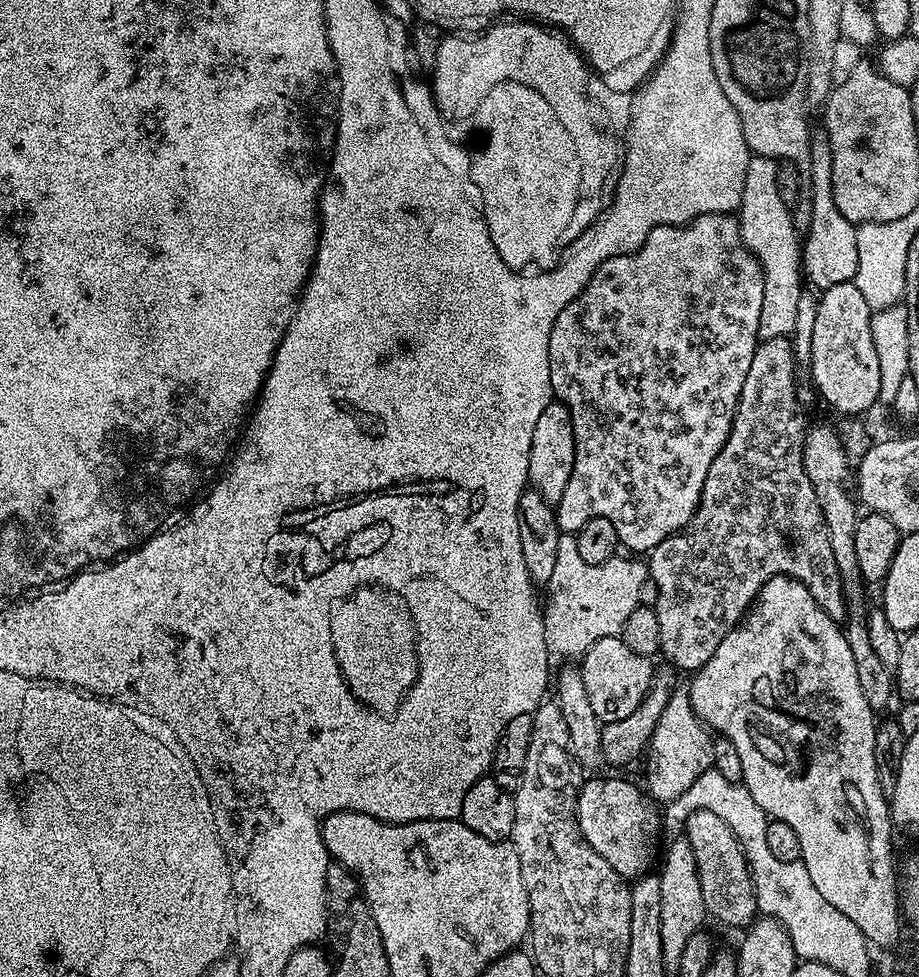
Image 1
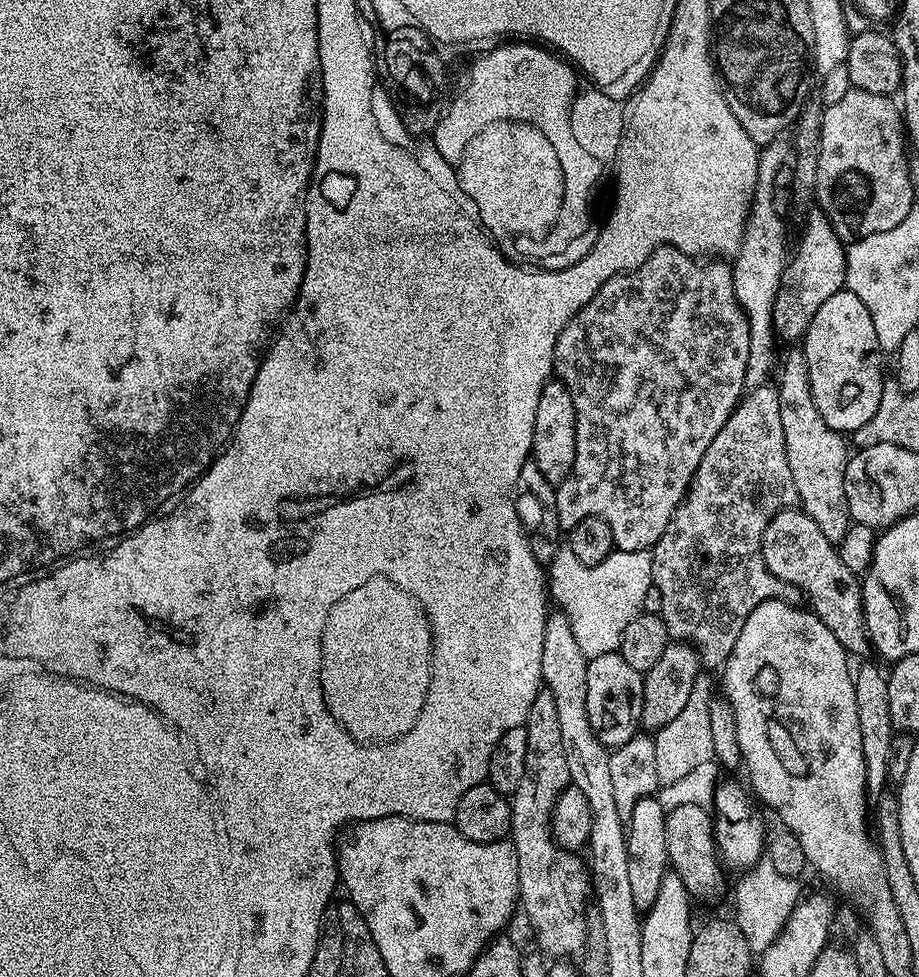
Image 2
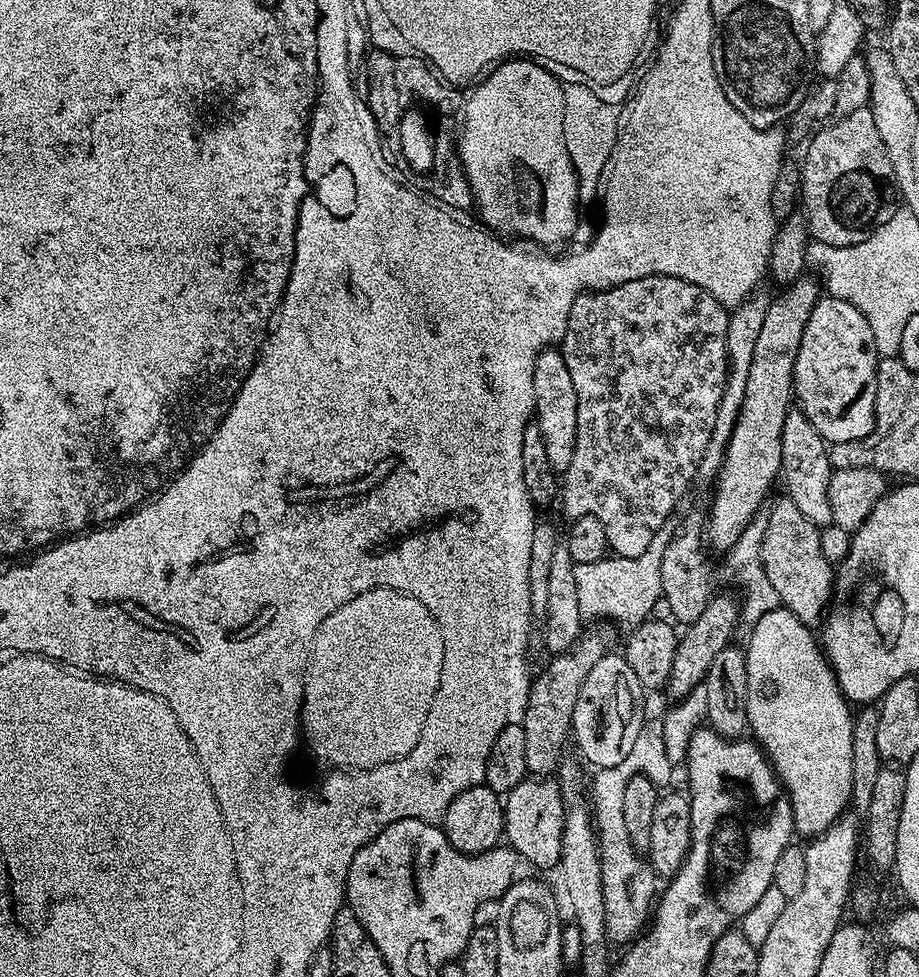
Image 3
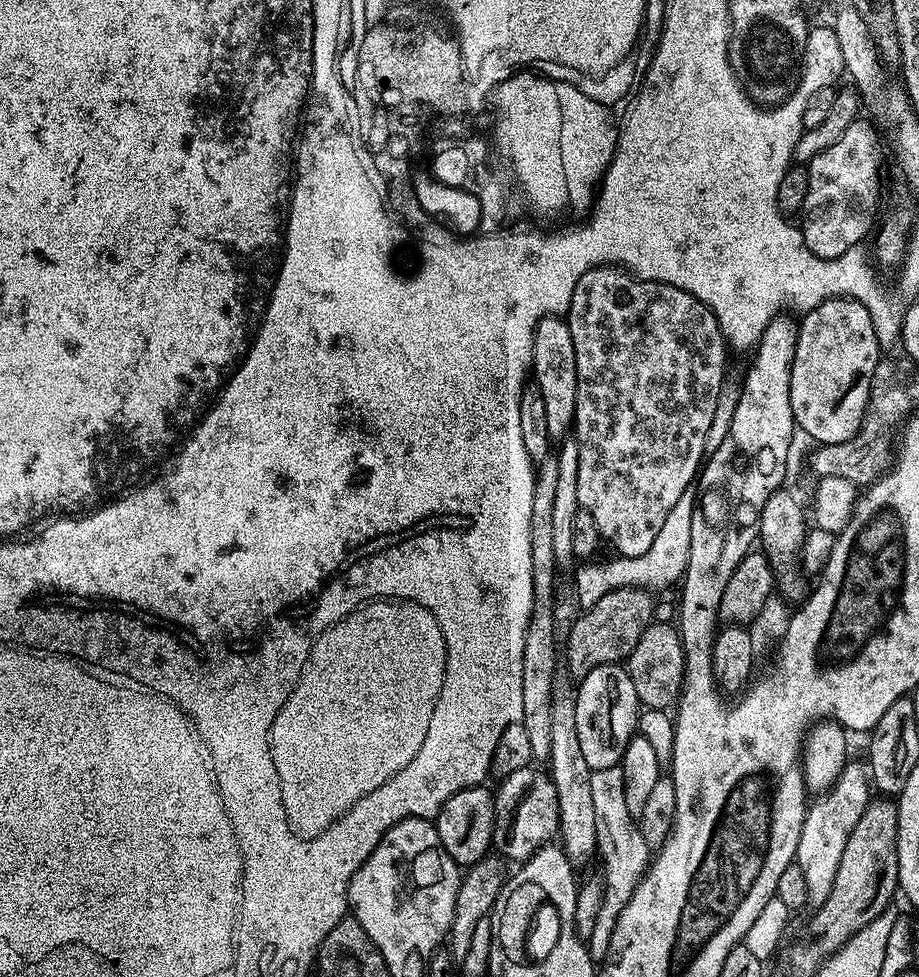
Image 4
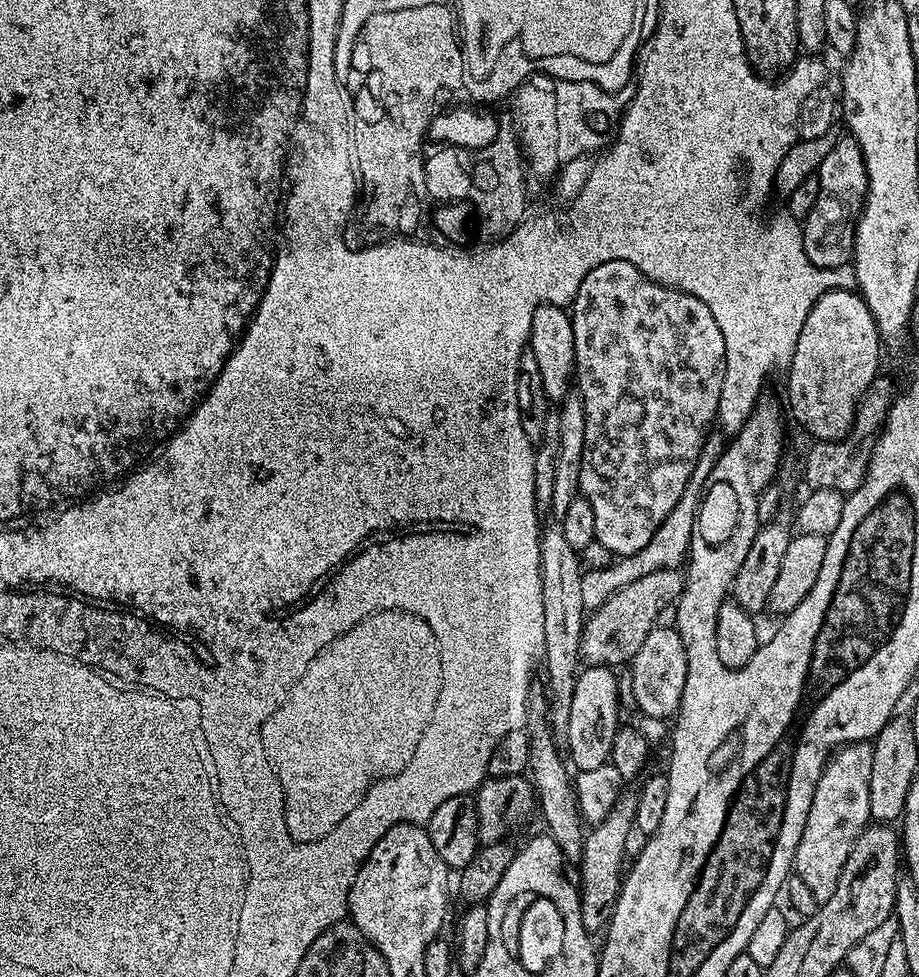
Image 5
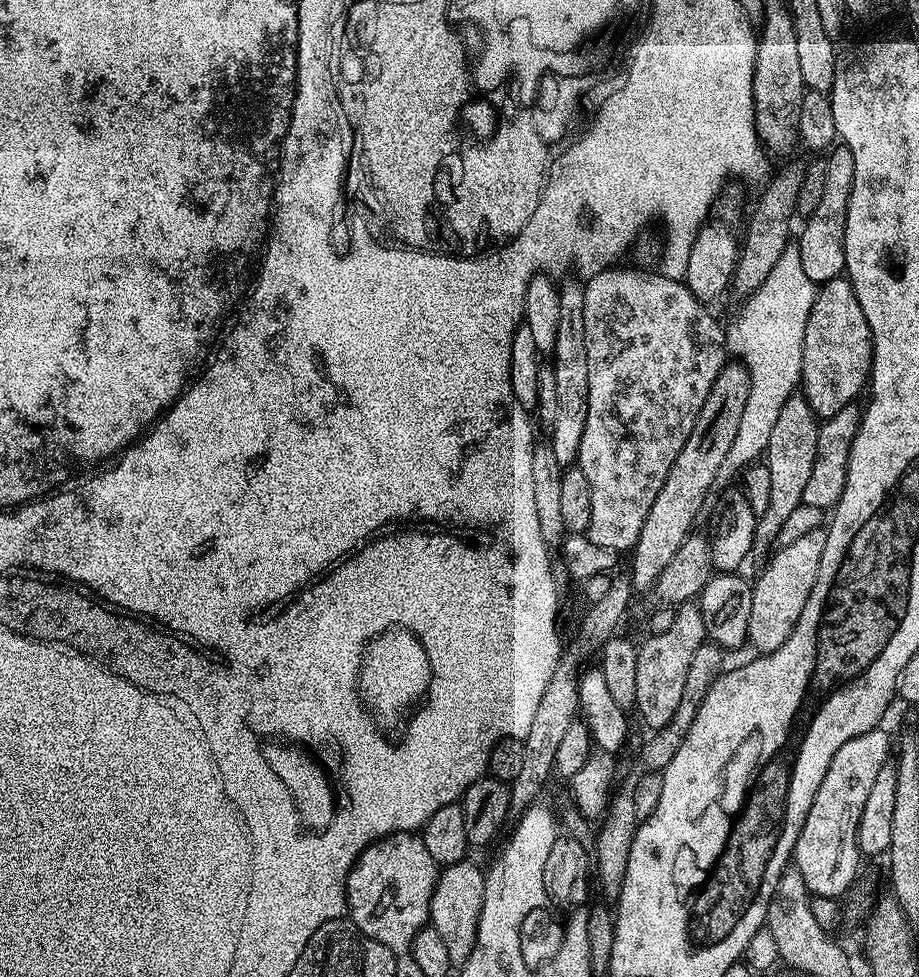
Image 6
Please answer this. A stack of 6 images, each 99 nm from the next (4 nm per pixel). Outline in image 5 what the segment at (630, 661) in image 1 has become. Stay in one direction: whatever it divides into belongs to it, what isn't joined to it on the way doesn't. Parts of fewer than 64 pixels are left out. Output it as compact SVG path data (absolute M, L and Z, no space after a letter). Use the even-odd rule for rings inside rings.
M588 666L579 673L574 687L571 703L570 720L564 736L568 738L567 759L577 773L598 770L598 766L609 763L610 745L621 723L622 712L619 702L617 673L608 666ZM620 720L620 721L619 721ZM572 759L572 760L571 760Z

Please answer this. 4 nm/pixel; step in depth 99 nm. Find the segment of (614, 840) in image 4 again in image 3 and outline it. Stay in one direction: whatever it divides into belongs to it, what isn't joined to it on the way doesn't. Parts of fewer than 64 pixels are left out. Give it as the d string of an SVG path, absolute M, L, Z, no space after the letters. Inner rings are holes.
M634 744L634 750L618 762L618 766L599 769L592 780L594 806L594 824L598 829L598 840L602 845L602 892L605 895L606 920L609 945L627 945L641 935L642 929L649 923L657 895L658 877L642 859L641 853L630 842L630 834L625 825L625 800L623 798L630 778L635 776L656 776L656 748L652 744Z

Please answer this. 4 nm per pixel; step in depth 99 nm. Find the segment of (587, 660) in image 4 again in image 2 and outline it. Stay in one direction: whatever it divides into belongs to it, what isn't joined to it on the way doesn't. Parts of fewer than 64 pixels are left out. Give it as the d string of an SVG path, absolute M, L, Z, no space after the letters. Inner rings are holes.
M547 690L533 695L530 706L526 709L523 723L526 730L526 774L522 774L522 782L518 782L518 790L511 793L512 830L510 842L518 858L518 886L520 887L519 907L524 908L528 920L532 923L532 932L536 935L539 951L548 958L572 958L575 952L583 953L586 948L588 930L586 915L584 916L584 895L590 892L590 872L585 861L579 860L575 851L561 848L552 839L552 811L556 799L570 786L570 771L567 770L566 757L562 752L561 725L558 722L557 707L554 698Z

